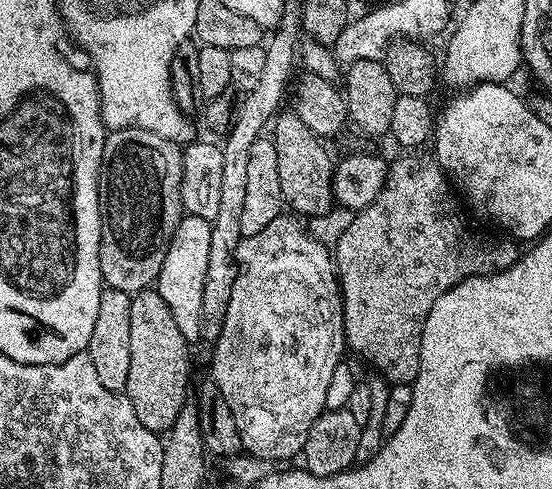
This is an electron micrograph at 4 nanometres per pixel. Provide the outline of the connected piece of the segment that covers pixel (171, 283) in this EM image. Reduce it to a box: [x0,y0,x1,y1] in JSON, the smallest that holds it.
[155,214,212,344]

